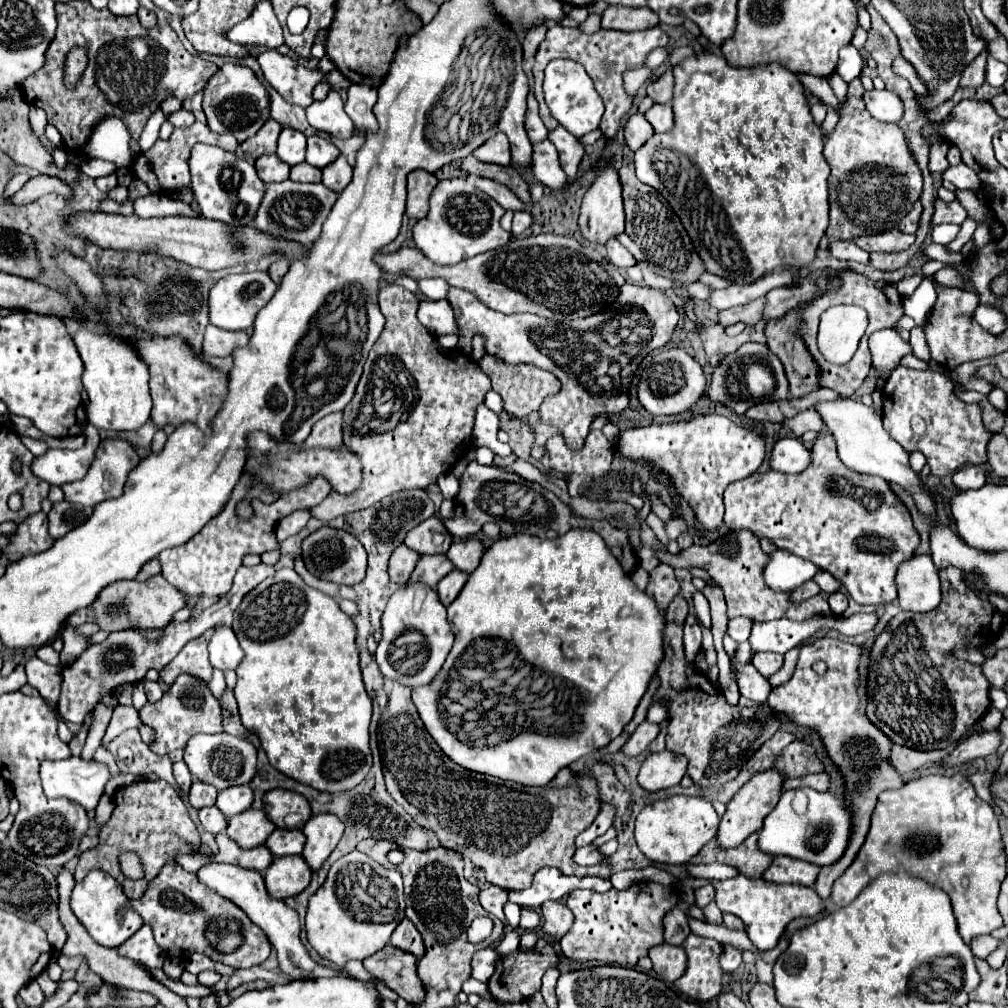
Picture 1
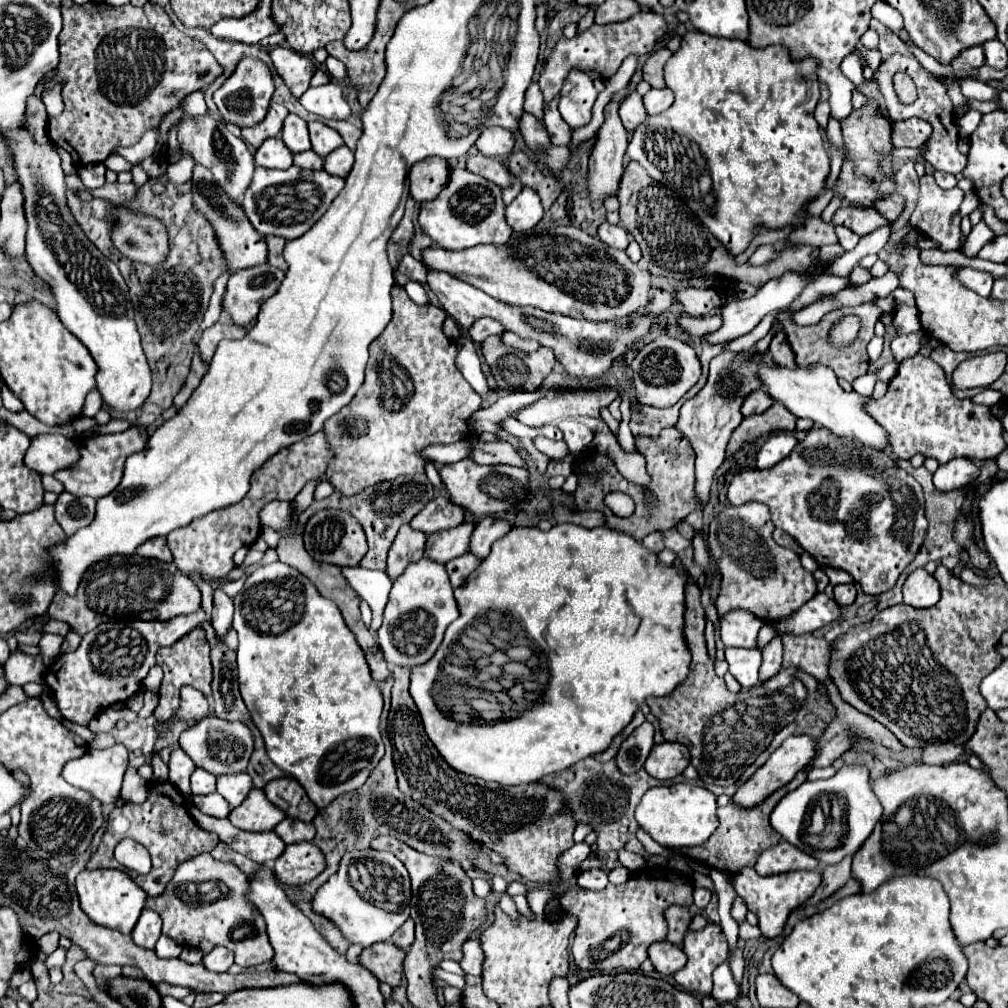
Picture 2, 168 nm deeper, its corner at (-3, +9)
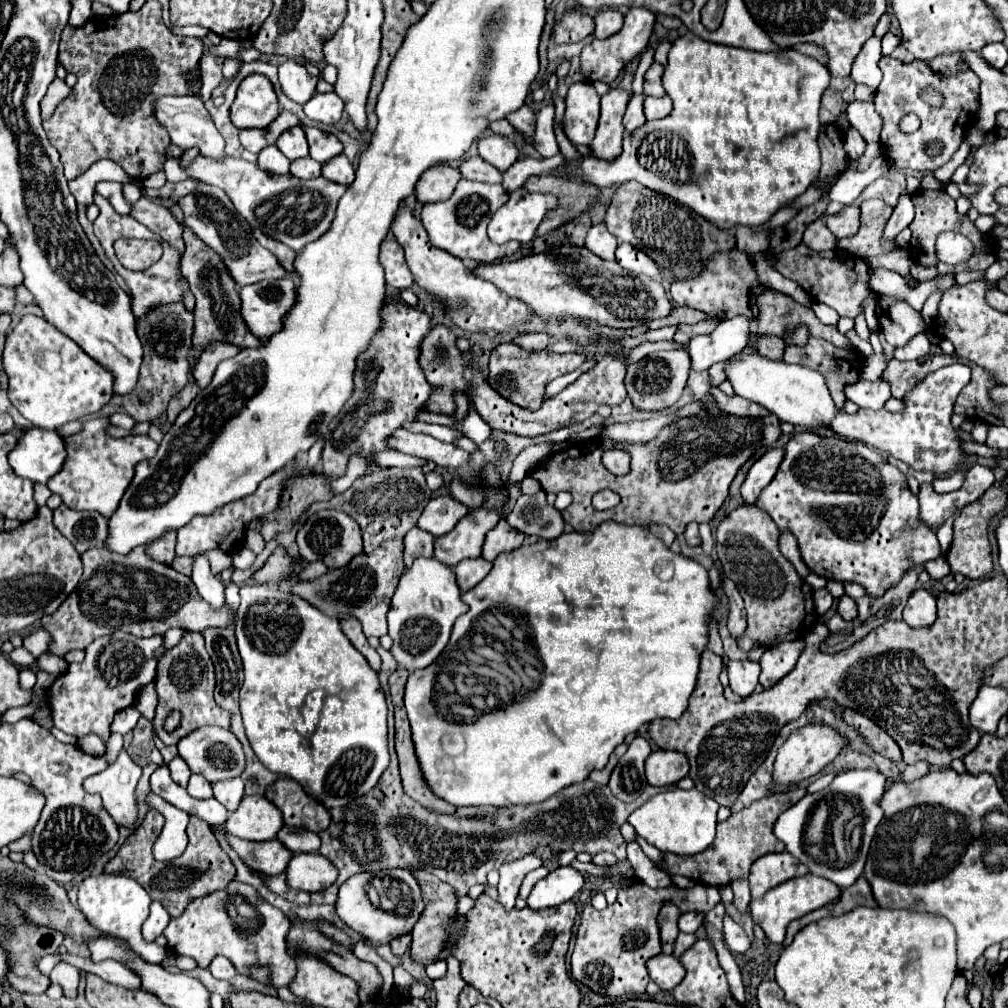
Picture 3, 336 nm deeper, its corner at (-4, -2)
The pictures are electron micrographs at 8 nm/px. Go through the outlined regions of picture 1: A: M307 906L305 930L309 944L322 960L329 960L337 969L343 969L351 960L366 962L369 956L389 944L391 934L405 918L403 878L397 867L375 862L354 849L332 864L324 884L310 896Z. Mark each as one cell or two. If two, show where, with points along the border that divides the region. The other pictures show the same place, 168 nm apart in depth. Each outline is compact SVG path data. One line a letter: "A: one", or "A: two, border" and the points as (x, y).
A: one

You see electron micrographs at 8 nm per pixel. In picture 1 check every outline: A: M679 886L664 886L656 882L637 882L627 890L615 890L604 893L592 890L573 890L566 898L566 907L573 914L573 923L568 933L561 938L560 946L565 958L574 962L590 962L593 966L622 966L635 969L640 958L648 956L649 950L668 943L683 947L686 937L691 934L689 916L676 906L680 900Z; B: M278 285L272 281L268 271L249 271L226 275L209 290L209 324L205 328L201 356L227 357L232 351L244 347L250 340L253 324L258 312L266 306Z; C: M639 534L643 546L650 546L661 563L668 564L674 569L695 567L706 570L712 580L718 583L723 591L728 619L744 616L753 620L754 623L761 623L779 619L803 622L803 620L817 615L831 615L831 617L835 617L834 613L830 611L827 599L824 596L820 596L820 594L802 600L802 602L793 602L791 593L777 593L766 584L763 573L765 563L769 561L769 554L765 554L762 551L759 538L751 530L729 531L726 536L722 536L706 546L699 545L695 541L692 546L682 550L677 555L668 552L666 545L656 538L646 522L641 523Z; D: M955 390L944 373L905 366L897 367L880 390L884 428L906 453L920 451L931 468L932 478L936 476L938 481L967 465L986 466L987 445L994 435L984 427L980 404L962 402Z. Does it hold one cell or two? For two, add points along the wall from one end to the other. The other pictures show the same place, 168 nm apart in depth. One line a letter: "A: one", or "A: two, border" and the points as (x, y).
A: two, border (677, 907), (670, 909), (663, 916), (662, 935), (665, 942)
B: two, border (209, 323), (221, 329), (246, 330), (249, 332)
C: one
D: one

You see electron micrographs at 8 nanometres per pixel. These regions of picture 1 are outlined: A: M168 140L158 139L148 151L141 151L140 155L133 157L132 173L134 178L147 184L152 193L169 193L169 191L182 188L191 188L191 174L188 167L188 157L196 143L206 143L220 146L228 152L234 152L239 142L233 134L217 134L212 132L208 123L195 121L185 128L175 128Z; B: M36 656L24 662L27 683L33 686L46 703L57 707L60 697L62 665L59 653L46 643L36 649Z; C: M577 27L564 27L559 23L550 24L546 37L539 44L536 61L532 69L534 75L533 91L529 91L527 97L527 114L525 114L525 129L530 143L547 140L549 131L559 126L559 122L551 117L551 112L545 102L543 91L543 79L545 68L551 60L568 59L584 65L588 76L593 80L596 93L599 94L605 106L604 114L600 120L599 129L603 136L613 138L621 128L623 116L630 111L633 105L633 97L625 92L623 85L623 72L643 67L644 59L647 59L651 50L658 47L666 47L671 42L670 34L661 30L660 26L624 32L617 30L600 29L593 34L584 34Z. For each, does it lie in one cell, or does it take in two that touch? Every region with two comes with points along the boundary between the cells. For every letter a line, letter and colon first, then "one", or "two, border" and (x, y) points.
A: one
B: two, border (36, 655), (43, 661), (60, 665)
C: two, border (533, 91), (532, 93), (538, 104), (539, 117), (548, 131)

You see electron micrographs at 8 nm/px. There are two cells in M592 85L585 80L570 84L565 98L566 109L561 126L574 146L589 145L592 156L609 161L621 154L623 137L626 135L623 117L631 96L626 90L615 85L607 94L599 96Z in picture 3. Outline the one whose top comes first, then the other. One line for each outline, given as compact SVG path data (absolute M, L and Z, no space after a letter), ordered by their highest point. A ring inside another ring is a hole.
M583 80L570 84L567 90L561 126L574 146L590 145L599 123L601 96L592 85Z
M612 86L601 96L601 111L595 136L590 143L590 154L602 160L611 160L621 154L623 137L626 135L623 117L631 99L626 90Z

